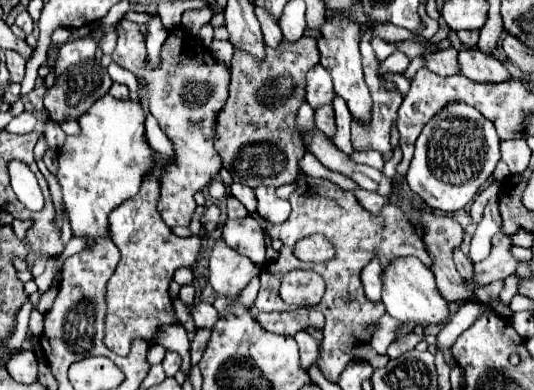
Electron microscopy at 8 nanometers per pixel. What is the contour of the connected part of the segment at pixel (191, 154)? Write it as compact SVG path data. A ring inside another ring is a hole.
M118 23L118 45L112 59L124 69L132 71L138 79L138 95L146 89L150 113L158 119L160 129L174 145L176 159L170 163L162 177L162 193L158 199L158 213L162 221L172 229L176 225L188 227L196 209L194 193L210 185L214 175L222 169L222 159L214 149L214 125L216 113L226 105L230 69L226 63L212 57L206 47L194 47L194 37L182 29L170 31L162 45L160 65L152 67L146 59L146 45L142 45L142 33L136 23Z

